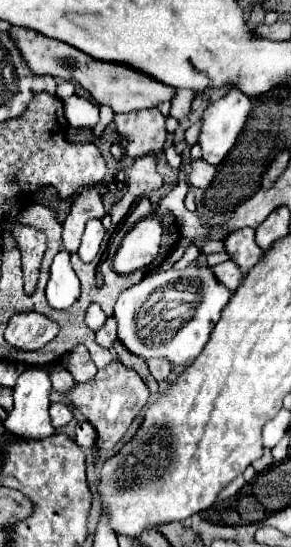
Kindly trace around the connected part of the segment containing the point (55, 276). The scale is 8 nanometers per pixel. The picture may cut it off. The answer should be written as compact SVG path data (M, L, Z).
M59 251L51 263L51 277L47 283L47 301L53 309L67 309L79 297L79 279L71 267L69 253Z

